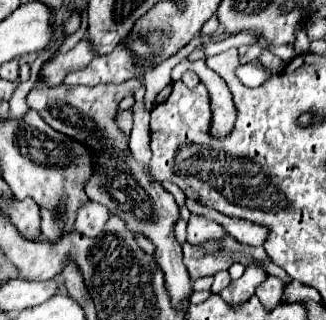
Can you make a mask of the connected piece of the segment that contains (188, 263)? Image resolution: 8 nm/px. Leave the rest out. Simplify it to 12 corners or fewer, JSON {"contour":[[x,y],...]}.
{"contour":[[233,237],[223,245],[183,245],[191,279],[215,275],[235,261],[283,273],[263,247],[243,247]]}

